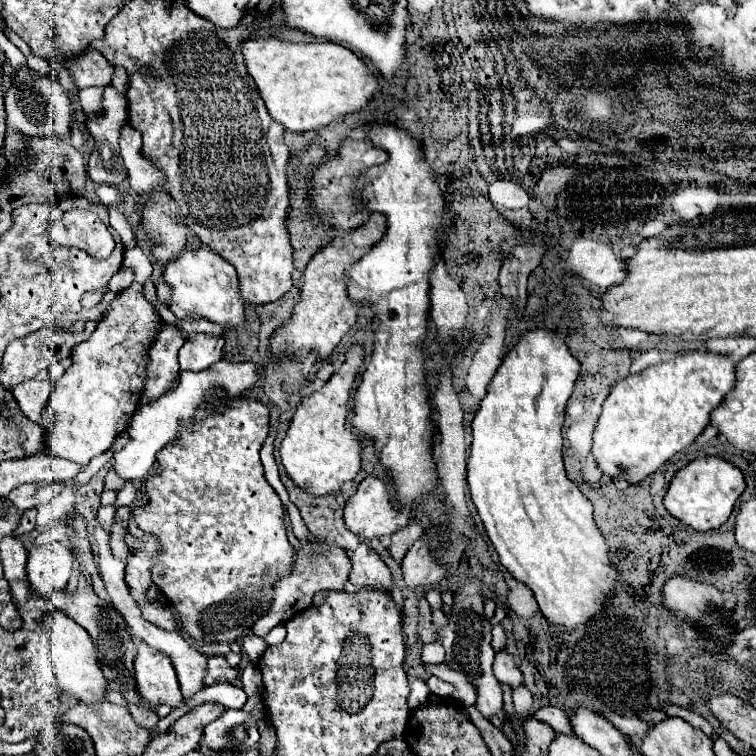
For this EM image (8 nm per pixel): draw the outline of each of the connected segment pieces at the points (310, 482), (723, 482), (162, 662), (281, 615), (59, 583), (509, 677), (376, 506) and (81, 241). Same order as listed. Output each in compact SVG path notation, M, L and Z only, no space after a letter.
M353 346L347 352L347 360L343 362L341 370L333 374L321 390L313 392L309 398L303 398L281 442L279 454L287 476L311 496L339 492L341 486L353 480L361 468L361 436L355 436L351 424L347 424L347 400L361 364L363 348Z
M707 456L689 462L683 470L679 470L673 476L669 490L663 498L663 506L671 516L691 526L693 530L707 532L727 522L729 514L733 512L733 504L737 502L743 490L745 490L745 480L739 468L717 456Z
M145 642L139 644L135 656L135 684L137 694L151 708L161 704L181 708L185 704L171 660Z
M311 536L311 544L301 544L301 548L303 550L297 554L297 564L295 564L293 572L287 578L279 580L279 584L275 584L275 596L273 596L273 604L271 604L269 612L251 626L255 636L267 636L271 632L271 628L275 628L277 624L285 624L287 620L291 620L293 616L297 616L299 612L309 608L315 592L343 590L347 576L351 572L351 562L349 562L345 550L341 550L339 546L327 546L325 542L315 540L313 536Z
M53 542L45 546L33 546L27 554L27 582L33 598L51 598L51 594L65 590L73 572L73 554L67 546Z
M505 650L495 654L495 662L493 662L493 672L497 676L497 680L501 684L507 684L511 688L517 688L523 684L523 674L519 672L519 668L515 666L511 654L507 654Z
M367 476L359 484L357 492L347 500L347 504L343 508L343 522L345 522L345 528L351 530L361 540L371 540L371 538L391 536L393 532L405 528L409 524L409 516L405 512L399 512L393 508L393 504L389 502L389 496L387 496L387 486L379 478Z
M65 212L61 220L51 220L49 238L63 246L83 248L95 258L107 258L115 248L111 232L91 212Z

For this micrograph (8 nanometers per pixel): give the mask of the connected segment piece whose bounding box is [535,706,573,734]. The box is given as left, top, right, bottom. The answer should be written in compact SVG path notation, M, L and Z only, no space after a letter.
M547 706L547 708L537 710L537 712L535 712L535 718L541 720L541 722L547 722L549 726L553 726L555 732L561 732L561 734L573 734L569 716L567 716L563 710L557 710L557 708L553 708L553 706Z

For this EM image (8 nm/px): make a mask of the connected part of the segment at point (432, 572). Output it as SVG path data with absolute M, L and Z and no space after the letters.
M423 538L409 548L409 552L401 562L401 570L405 584L413 590L435 586L447 572L447 568L437 564L437 560L431 556L429 544Z

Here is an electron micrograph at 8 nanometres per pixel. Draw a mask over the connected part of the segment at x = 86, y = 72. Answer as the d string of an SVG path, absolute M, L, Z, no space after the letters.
M91 48L87 54L69 60L67 70L71 72L79 90L92 86L106 87L111 84L113 76L113 66L103 58L103 54Z

